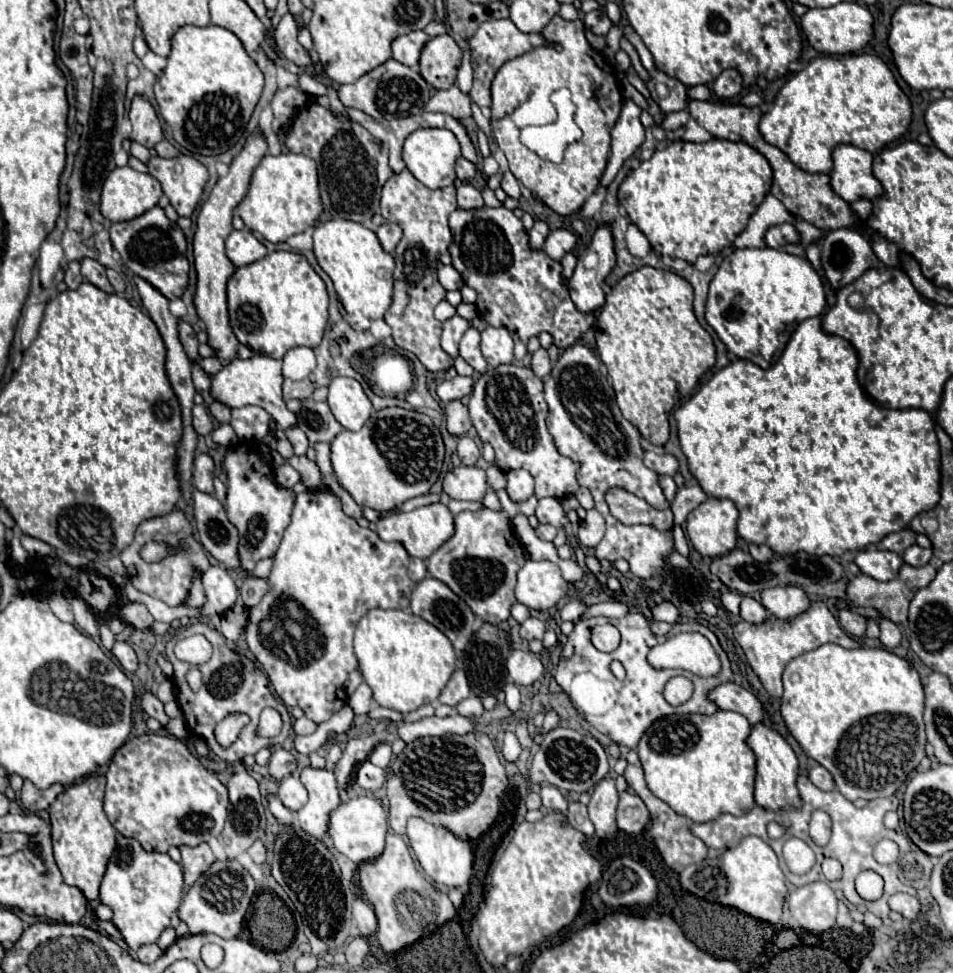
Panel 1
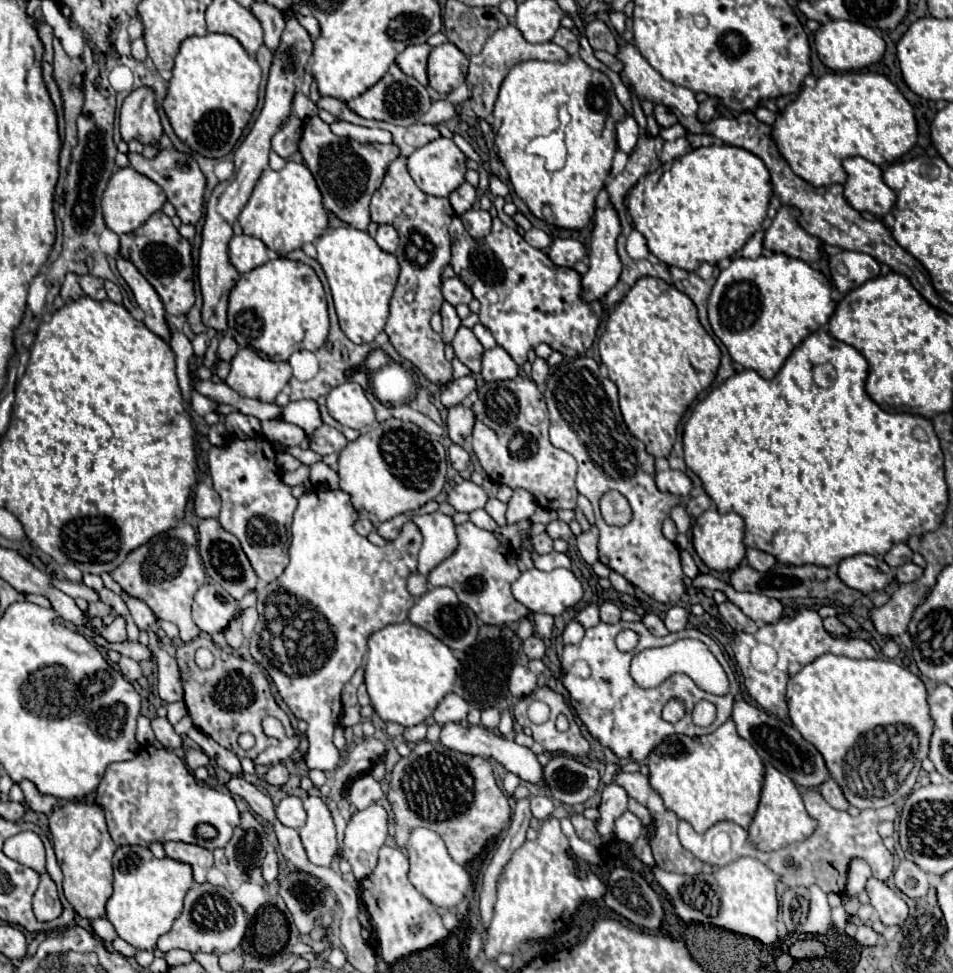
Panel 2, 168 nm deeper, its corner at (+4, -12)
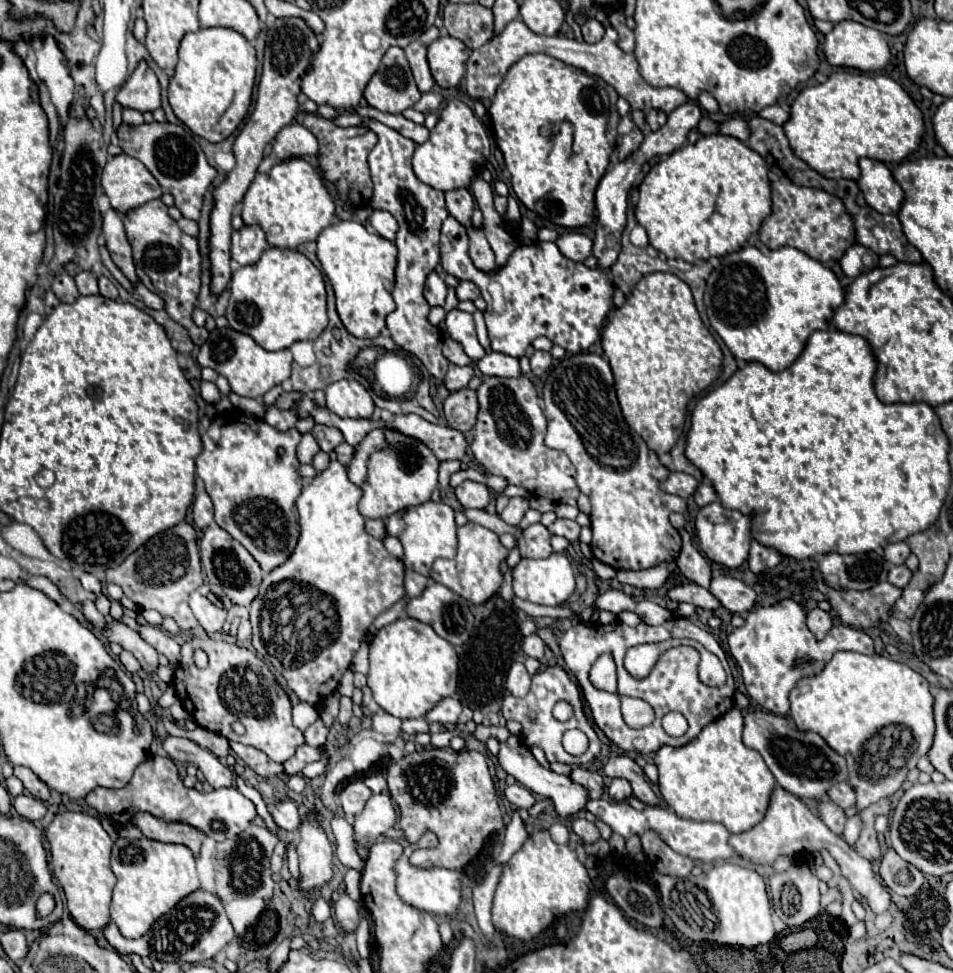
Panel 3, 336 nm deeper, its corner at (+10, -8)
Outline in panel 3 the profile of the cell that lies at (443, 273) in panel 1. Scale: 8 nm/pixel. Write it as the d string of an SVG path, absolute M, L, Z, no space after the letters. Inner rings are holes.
M459 282L455 294L459 300L475 300L479 296L479 288L473 282Z

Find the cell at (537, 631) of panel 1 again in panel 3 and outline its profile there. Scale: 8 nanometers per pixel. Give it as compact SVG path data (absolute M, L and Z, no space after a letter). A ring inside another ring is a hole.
M531 634L531 636L527 636L523 640L523 652L527 656L533 656L533 658L541 660L543 658L543 650L545 650L545 642L537 634Z

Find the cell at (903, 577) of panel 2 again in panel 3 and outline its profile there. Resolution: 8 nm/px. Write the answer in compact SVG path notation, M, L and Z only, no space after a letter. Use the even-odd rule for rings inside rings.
M899 564L899 566L891 566L889 570L889 582L895 584L897 588L905 588L911 580L911 570L905 566L905 564Z

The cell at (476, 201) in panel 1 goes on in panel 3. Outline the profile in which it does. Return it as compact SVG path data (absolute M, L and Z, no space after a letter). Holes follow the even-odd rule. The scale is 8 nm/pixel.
M469 226L467 236L469 236L469 256L471 256L473 264L481 270L493 270L495 268L495 254L493 254L483 230Z

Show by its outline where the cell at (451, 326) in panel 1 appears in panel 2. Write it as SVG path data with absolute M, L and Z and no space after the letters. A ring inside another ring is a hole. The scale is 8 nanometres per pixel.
M443 302L441 316L443 316L443 332L441 332L441 336L443 336L445 342L451 342L455 332L457 332L457 328L461 326L461 320L459 320L455 308L449 302Z

